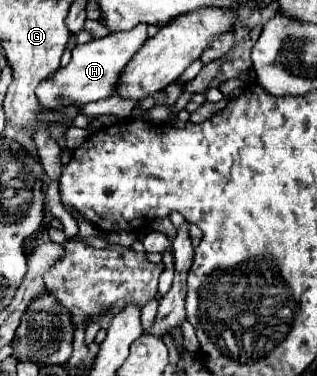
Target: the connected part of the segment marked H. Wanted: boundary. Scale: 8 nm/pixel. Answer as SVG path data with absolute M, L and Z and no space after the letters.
M138 24L132 30L110 32L108 36L104 36L100 40L92 40L88 44L78 44L72 50L70 64L60 68L54 76L44 80L36 88L38 102L48 110L56 110L56 108L76 106L76 104L84 106L88 102L112 96L116 92L116 82L120 78L120 72L124 70L128 60L132 60L132 56L140 50L140 46L146 42L146 38L148 38L146 28L148 28L146 24Z

